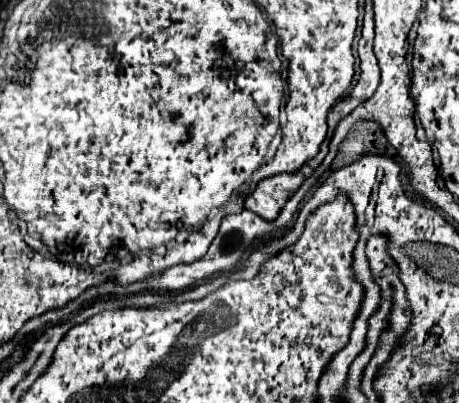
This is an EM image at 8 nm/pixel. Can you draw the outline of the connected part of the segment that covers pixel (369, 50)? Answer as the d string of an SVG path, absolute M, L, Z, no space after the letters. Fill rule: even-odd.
M363 20L363 36L359 40L359 58L361 58L361 78L357 86L351 90L347 98L343 98L337 106L341 116L347 116L353 108L373 96L379 86L379 66L373 54L373 20Z

